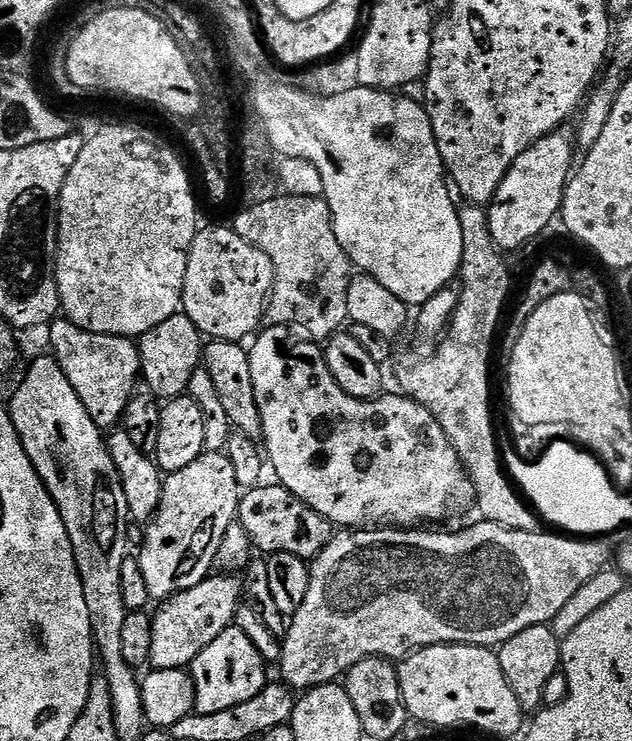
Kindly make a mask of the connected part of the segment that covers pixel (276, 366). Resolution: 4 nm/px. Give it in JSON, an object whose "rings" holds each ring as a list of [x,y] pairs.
{"rings":[[[265,327],[251,341],[251,344],[253,344],[252,346],[250,344],[247,351],[250,360],[251,377],[254,378],[254,393],[258,410],[261,411],[262,448],[266,453],[266,460],[270,465],[271,471],[272,468],[276,471],[275,479],[283,488],[290,490],[290,494],[294,494],[302,502],[306,502],[306,506],[318,510],[318,514],[326,517],[333,526],[339,526],[344,530],[356,530],[361,526],[395,526],[412,530],[420,525],[435,525],[432,524],[435,520],[444,520],[447,516],[456,516],[459,512],[466,511],[468,507],[471,509],[475,505],[476,488],[472,484],[472,479],[465,472],[464,463],[460,461],[454,446],[446,438],[442,426],[438,426],[434,414],[430,414],[430,410],[426,410],[426,406],[422,406],[416,400],[412,400],[409,396],[403,394],[395,394],[396,396],[380,394],[370,400],[359,400],[350,394],[346,394],[342,390],[342,386],[338,386],[338,382],[334,382],[334,378],[330,374],[330,366],[324,357],[324,348],[321,345],[316,345],[319,343],[292,344],[289,348],[284,348],[283,342],[280,341],[280,332],[281,329],[279,327]]]}

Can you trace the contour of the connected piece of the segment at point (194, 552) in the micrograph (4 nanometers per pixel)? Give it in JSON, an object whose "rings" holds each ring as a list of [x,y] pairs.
{"rings":[[[203,452],[194,462],[190,462],[190,466],[171,473],[165,479],[162,502],[147,525],[148,533],[145,534],[144,545],[138,553],[142,578],[146,578],[146,590],[153,601],[168,600],[180,591],[198,586],[209,577],[223,535],[232,521],[237,519],[241,495],[242,489],[238,486],[238,477],[234,475],[234,465],[223,452]]]}

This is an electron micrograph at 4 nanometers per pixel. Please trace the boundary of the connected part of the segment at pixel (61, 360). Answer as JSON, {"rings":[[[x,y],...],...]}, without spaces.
{"rings":[[[67,318],[53,320],[47,332],[52,343],[51,355],[56,357],[58,366],[62,366],[62,374],[70,378],[74,394],[82,398],[86,414],[90,414],[102,430],[115,429],[123,421],[126,406],[142,380],[139,347],[129,337],[91,332]]]}

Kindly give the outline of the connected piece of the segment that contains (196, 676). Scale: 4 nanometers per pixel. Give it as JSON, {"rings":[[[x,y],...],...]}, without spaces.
{"rings":[[[234,626],[228,627],[191,664],[196,711],[202,714],[218,714],[218,710],[230,710],[230,706],[238,706],[238,702],[247,702],[254,698],[254,694],[258,694],[269,683],[268,668],[269,665],[262,654],[258,654],[254,642],[250,642],[250,638],[242,634],[242,630]]]}

